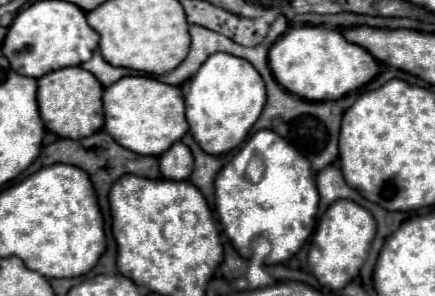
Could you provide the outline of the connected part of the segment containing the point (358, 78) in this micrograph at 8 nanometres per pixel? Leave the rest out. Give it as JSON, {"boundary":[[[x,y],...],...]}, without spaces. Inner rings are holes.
{"boundary":[[[298,25],[290,27],[268,53],[268,65],[274,79],[292,95],[306,101],[334,101],[360,89],[378,75],[378,61],[362,47],[344,39],[340,31]]]}

